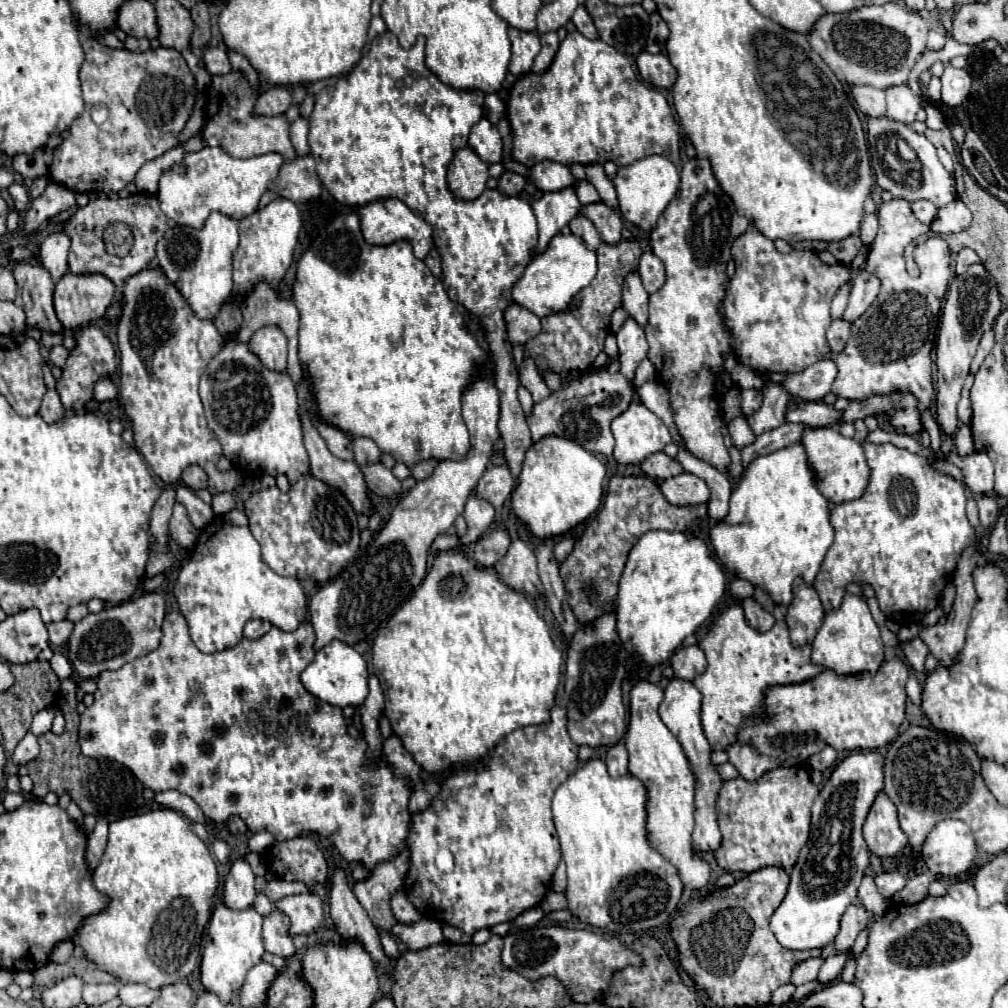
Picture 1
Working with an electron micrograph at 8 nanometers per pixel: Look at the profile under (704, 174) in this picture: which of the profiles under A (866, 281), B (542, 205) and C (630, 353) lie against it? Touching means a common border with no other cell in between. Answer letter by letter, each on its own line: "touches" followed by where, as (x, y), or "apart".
A: apart
B: apart
C: touches (646, 341)

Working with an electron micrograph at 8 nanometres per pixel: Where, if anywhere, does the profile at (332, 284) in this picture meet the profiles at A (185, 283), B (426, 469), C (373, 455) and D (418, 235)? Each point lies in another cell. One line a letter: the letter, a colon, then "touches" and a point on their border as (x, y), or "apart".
A: apart
B: touches (424, 459)
C: touches (370, 439)
D: touches (384, 244)

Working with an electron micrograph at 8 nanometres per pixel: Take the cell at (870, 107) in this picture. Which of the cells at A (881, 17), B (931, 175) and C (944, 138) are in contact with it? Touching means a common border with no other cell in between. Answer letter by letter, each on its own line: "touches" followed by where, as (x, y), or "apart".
A: touches (866, 84)
B: touches (874, 116)
C: apart

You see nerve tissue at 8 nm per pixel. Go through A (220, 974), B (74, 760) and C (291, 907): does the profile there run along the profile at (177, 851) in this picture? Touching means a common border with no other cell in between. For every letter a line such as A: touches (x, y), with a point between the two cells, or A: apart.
A: touches (203, 936)
B: touches (124, 817)
C: apart

